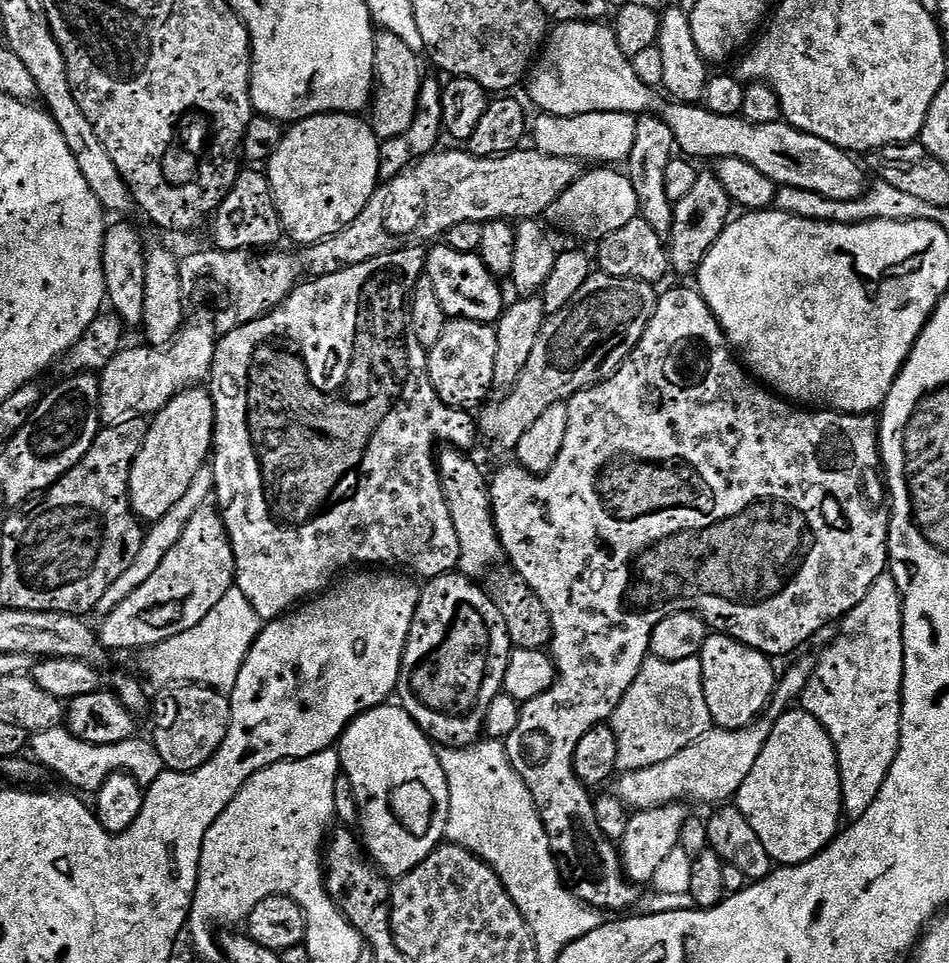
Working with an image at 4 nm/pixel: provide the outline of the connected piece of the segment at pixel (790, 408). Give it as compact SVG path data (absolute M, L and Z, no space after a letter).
M695 287L672 288L669 292L661 291L656 302L654 318L650 318L638 346L634 346L634 350L625 358L620 369L601 384L595 384L592 388L583 388L581 392L574 394L572 399L567 401L567 406L566 438L562 442L562 450L558 454L558 458L550 466L548 472L533 474L524 468L513 466L513 468L502 469L496 477L491 477L490 480L492 521L496 524L496 533L500 539L503 555L512 563L509 565L527 582L530 590L534 590L534 594L540 599L542 606L546 606L550 616L556 616L556 620L564 620L564 628L568 628L568 624L576 624L576 628L580 628L580 620L584 620L584 616L592 616L592 612L600 612L600 616L604 616L604 624L608 624L608 620L624 620L624 616L628 616L628 608L647 608L654 612L664 610L669 607L664 600L668 601L670 606L676 604L672 596L679 596L682 602L686 602L690 596L728 596L728 600L732 600L732 604L728 604L728 616L732 616L732 628L728 628L725 636L763 652L769 658L777 658L776 656L784 656L787 652L802 647L819 628L826 627L831 620L839 621L847 616L851 608L858 606L858 602L862 602L862 598L868 592L868 587L882 574L882 549L888 542L889 509L886 507L886 481L882 475L880 463L880 429L877 417L858 412L809 410L807 407L797 406L795 403L777 396L775 392L749 375L745 365L734 355L733 349L724 336L722 326L716 320L716 315L713 314L710 306Z

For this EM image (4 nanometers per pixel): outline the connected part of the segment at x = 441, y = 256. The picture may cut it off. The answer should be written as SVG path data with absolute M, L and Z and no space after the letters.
M439 246L428 256L426 275L434 282L434 294L438 294L438 302L442 302L445 317L462 320L477 320L479 324L495 325L504 313L506 299L500 289L501 281L482 262L475 252L459 252L447 246Z

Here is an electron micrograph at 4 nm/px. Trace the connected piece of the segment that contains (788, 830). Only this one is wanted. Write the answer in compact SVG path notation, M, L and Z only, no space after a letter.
M786 711L777 722L780 728L775 728L776 736L780 740L792 736L792 748L776 748L780 756L772 756L772 764L780 764L780 768L768 772L768 776L780 776L780 780L772 780L772 792L764 792L764 800L772 796L772 812L764 804L760 816L772 816L772 820L764 820L764 836L758 838L761 842L768 840L766 854L770 854L773 862L791 866L813 860L836 839L842 828L844 799L836 747L822 722L818 718L808 720L808 715L790 716Z

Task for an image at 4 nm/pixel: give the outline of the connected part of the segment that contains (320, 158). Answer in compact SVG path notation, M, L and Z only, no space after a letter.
M347 111L325 112L319 116L308 116L297 120L292 128L283 133L280 144L266 161L266 175L272 188L273 202L280 215L281 226L287 239L297 240L300 246L319 244L334 234L341 232L370 202L378 185L380 175L380 146L372 133L372 125L367 119L359 120L356 116L348 116Z

